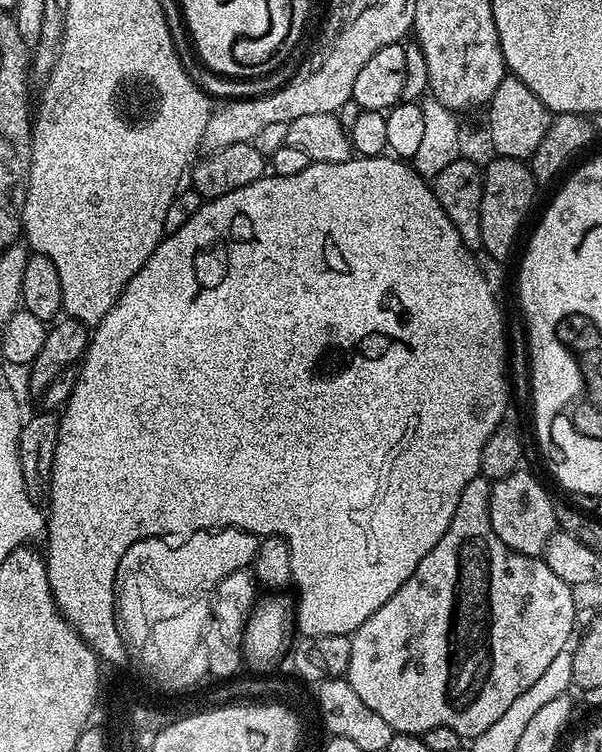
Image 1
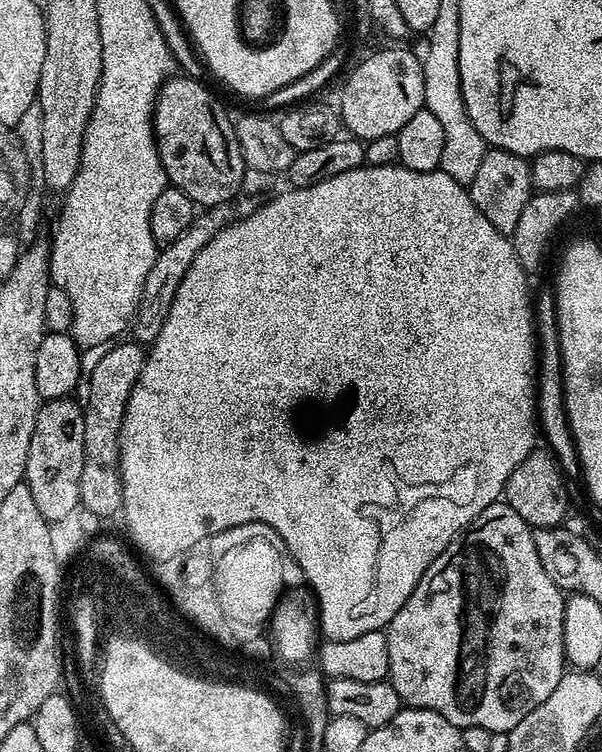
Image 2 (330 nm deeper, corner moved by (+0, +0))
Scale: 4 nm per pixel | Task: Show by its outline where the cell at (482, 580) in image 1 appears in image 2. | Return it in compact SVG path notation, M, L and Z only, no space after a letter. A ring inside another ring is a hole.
M503 502L491 504L486 506L486 510L482 510L482 514L478 514L478 518L474 518L474 522L466 525L464 531L453 538L450 546L446 546L446 550L442 550L442 554L434 558L426 574L422 574L418 586L414 586L414 594L406 598L402 610L394 614L394 618L386 629L390 650L388 680L394 686L394 690L398 690L401 701L407 707L434 710L442 714L446 722L450 722L455 728L461 730L470 726L482 726L482 730L490 730L494 734L507 734L514 726L518 726L518 722L522 722L522 718L526 718L526 714L530 714L530 710L534 710L534 706L550 698L554 686L558 686L558 682L564 677L566 671L564 654L564 601L566 596L550 578L550 574L546 574L542 561L538 558L538 549L534 546L533 531L532 525L526 523L522 514L517 514L510 505Z

